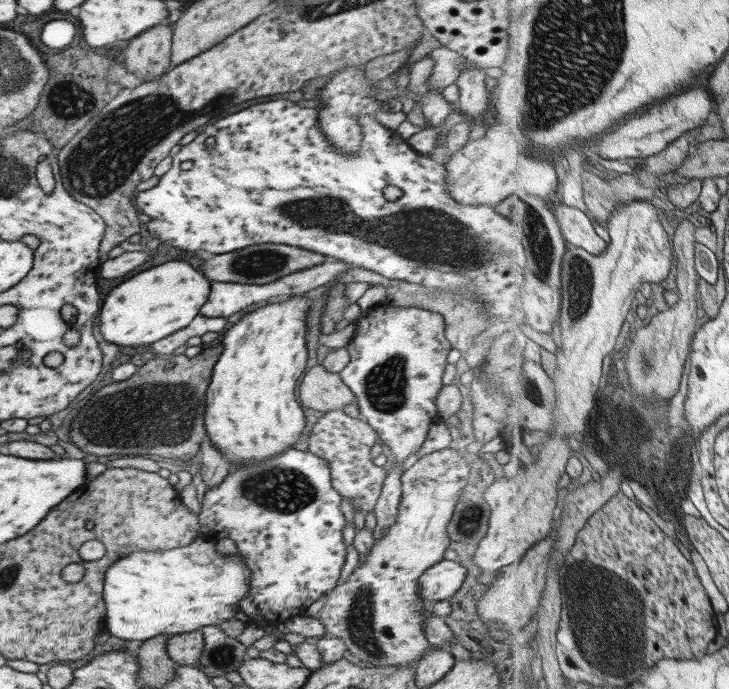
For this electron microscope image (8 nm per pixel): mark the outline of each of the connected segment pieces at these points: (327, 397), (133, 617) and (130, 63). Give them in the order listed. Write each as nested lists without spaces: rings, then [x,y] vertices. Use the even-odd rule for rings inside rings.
[[[315,365],[306,372],[298,386],[298,398],[302,406],[322,413],[343,410],[357,400],[340,373],[328,372],[324,365]]]
[[[197,538],[184,547],[140,550],[112,563],[104,573],[105,632],[144,642],[162,633],[190,633],[232,619],[238,602],[249,593],[250,570],[240,554],[220,554],[215,546]]]
[[[162,22],[129,40],[124,53],[126,69],[142,82],[167,74],[172,57],[173,27]]]

